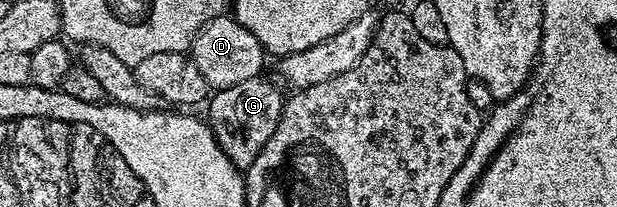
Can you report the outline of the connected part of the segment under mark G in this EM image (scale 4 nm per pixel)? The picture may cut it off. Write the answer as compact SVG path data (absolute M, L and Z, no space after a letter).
M268 76L243 79L243 83L235 83L235 87L216 90L208 98L209 117L207 124L215 135L218 147L227 155L227 159L236 169L242 171L251 167L255 159L259 159L259 151L267 147L267 139L275 135L275 127L279 127L281 112L285 110L286 98L267 79Z

